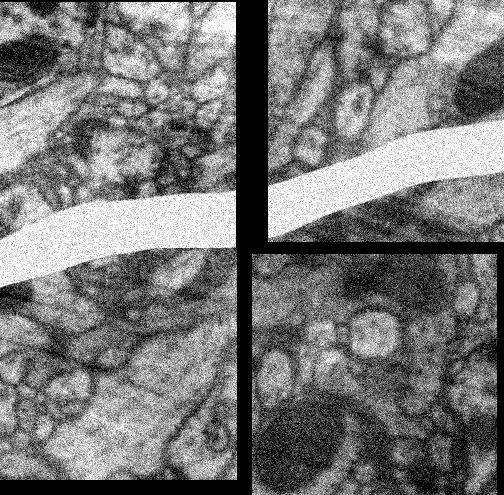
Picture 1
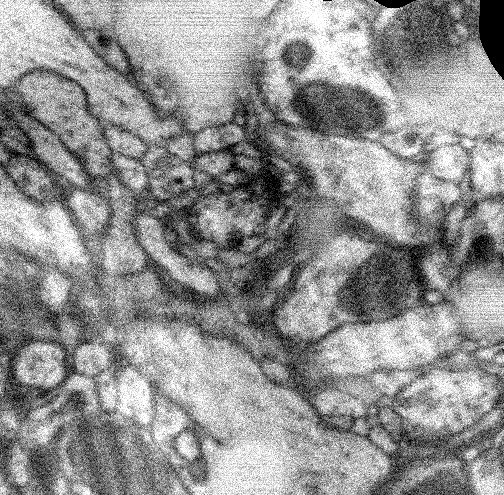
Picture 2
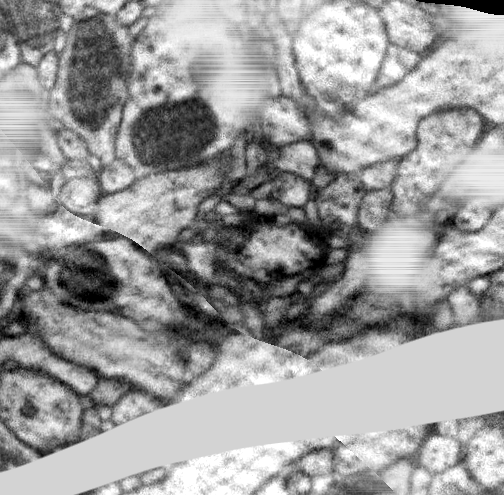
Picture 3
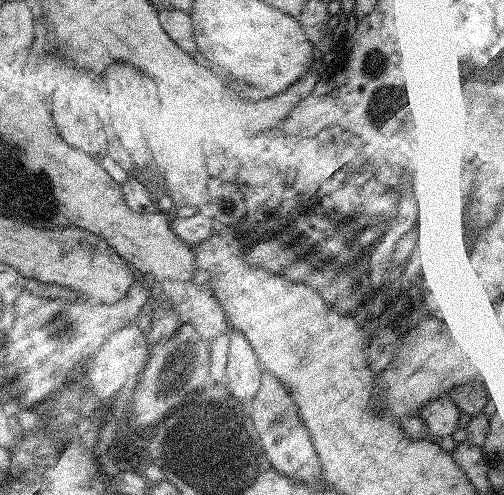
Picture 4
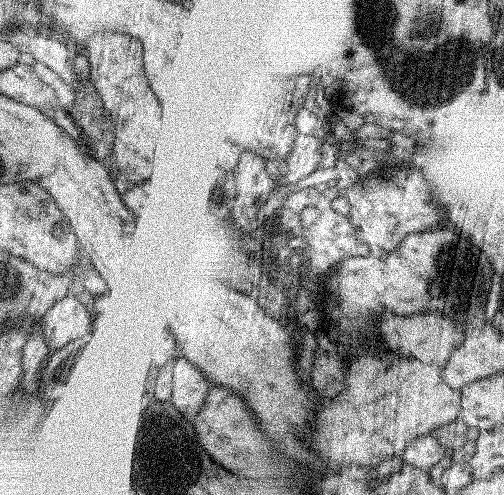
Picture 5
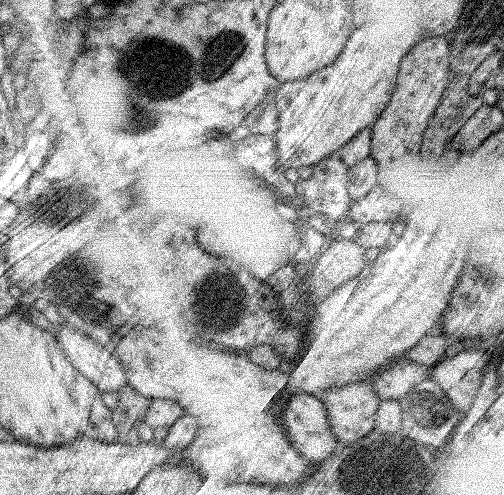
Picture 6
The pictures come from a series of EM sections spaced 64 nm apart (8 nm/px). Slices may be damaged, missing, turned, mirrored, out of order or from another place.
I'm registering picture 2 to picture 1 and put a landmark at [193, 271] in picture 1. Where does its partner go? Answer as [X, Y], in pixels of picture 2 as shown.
[185, 279]

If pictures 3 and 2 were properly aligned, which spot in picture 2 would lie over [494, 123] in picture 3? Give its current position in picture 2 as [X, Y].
[7, 86]

